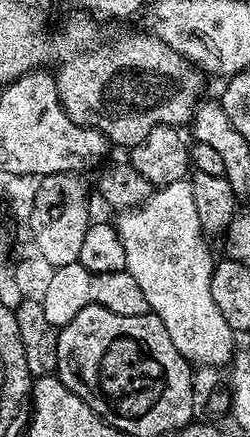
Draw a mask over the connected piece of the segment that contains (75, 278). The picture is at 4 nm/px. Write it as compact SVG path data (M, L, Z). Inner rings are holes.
M75 262L51 270L49 274L50 280L46 283L46 292L40 295L40 302L44 309L44 317L48 317L48 321L56 329L65 327L72 321L72 317L76 317L76 313L80 313L80 309L85 307L103 307L112 313L124 313L124 317L136 317L150 311L136 277L132 277L125 270L90 272L84 265Z

